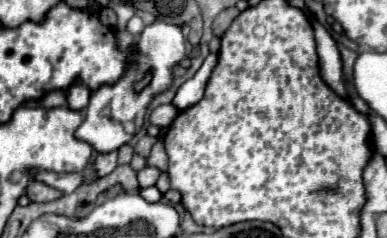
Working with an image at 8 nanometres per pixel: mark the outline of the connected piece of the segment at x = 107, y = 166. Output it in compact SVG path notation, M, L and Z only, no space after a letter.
M118 151L110 152L110 154L102 154L102 156L96 156L94 160L94 169L98 177L106 176L110 174L117 166Z

